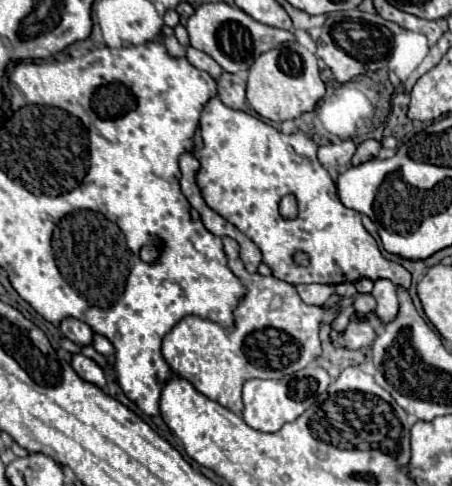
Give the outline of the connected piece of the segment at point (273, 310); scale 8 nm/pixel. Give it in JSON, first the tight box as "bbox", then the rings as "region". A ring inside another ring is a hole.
{"bbox":[162,238,336,414],"region":[[[224,238],[224,250],[228,254],[230,270],[244,282],[248,294],[234,310],[236,328],[224,332],[216,322],[208,322],[196,316],[180,320],[162,342],[162,354],[174,376],[188,380],[200,394],[218,402],[220,406],[240,414],[242,386],[250,378],[282,378],[294,374],[316,360],[322,352],[318,328],[322,322],[332,322],[336,308],[308,306],[298,296],[296,288],[274,276],[260,276],[246,272],[238,258],[238,242]]]}

